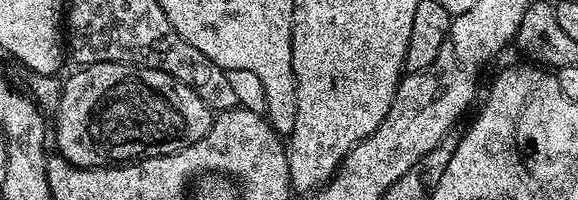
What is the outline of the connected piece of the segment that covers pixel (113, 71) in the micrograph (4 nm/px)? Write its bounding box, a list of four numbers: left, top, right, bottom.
[55,63,214,168]

